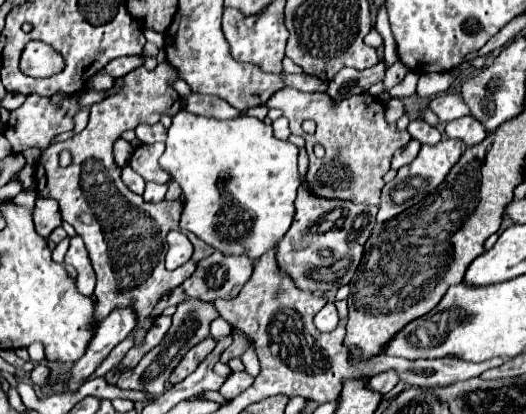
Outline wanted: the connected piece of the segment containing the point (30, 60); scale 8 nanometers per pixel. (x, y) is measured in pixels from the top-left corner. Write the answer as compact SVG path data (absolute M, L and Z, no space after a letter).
M28 42L20 56L20 70L36 78L58 74L62 66L62 56L56 50L50 50L50 46L46 46L44 42Z

